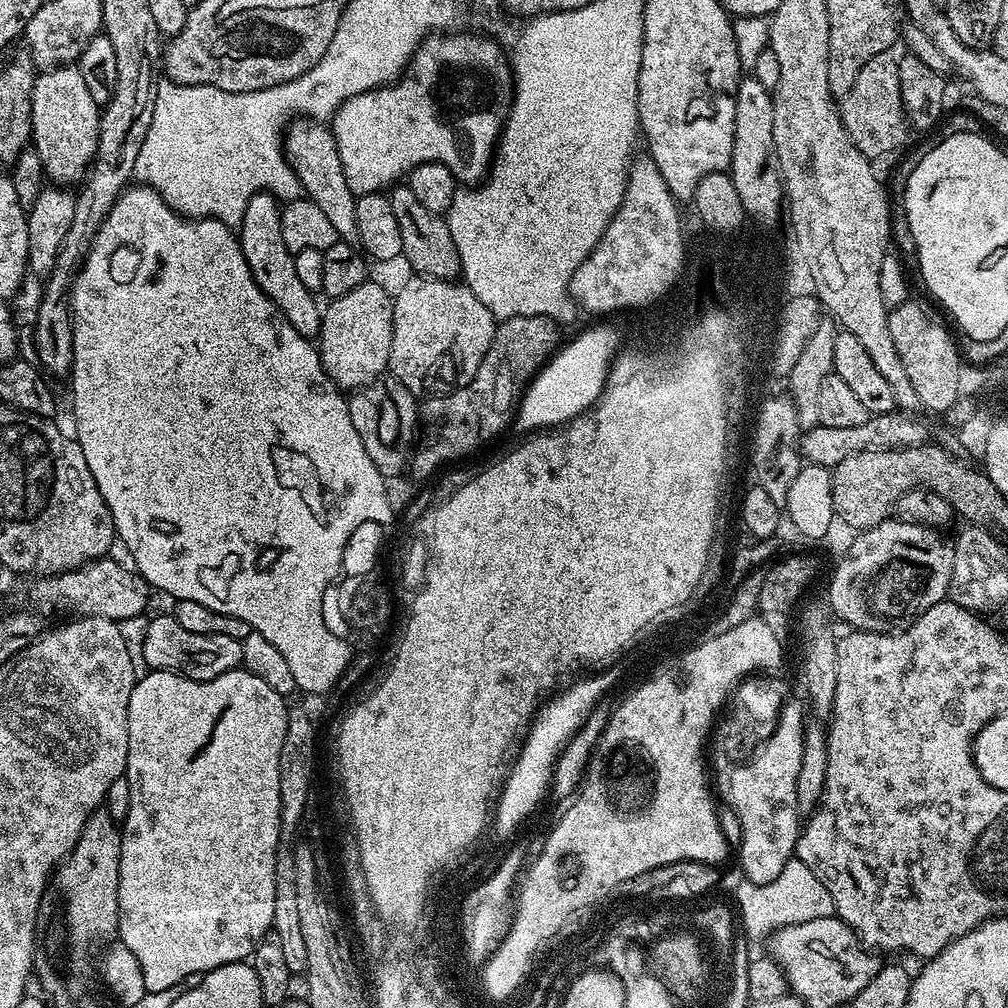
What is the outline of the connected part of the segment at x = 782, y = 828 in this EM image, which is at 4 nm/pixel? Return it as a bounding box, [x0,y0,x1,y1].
[730,699,806,884]

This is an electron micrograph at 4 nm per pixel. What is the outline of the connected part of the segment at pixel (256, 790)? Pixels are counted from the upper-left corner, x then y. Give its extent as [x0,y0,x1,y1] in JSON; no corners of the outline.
[118,667,289,993]

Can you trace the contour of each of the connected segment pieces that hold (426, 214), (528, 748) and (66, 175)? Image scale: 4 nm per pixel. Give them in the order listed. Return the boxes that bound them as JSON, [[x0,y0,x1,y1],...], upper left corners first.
[[388,186,461,280],[495,666,619,841],[32,66,101,186]]

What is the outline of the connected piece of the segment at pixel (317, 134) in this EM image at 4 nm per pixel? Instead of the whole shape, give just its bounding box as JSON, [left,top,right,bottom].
[282,118,358,245]

